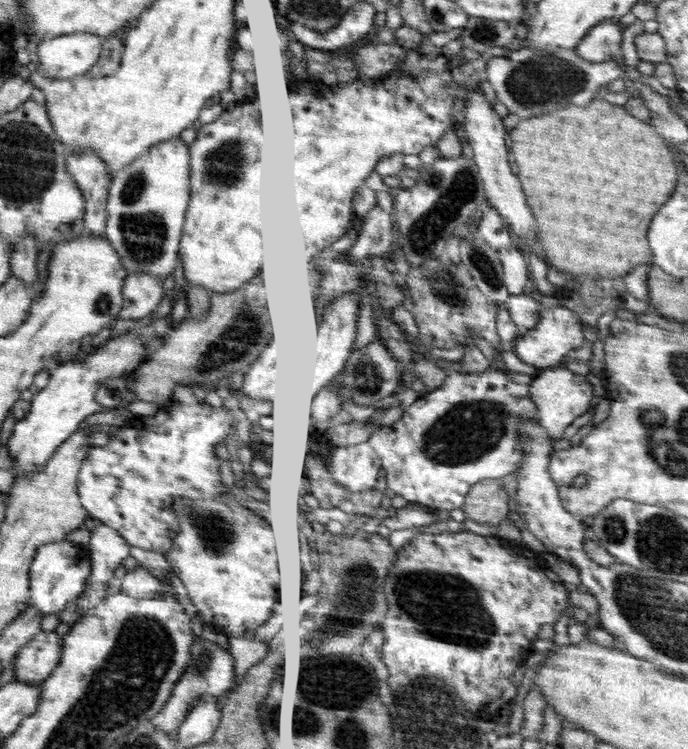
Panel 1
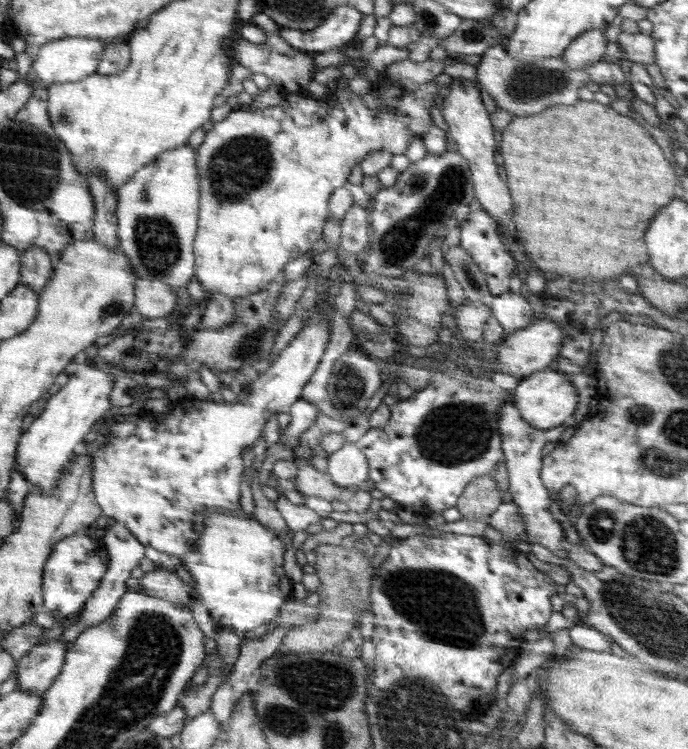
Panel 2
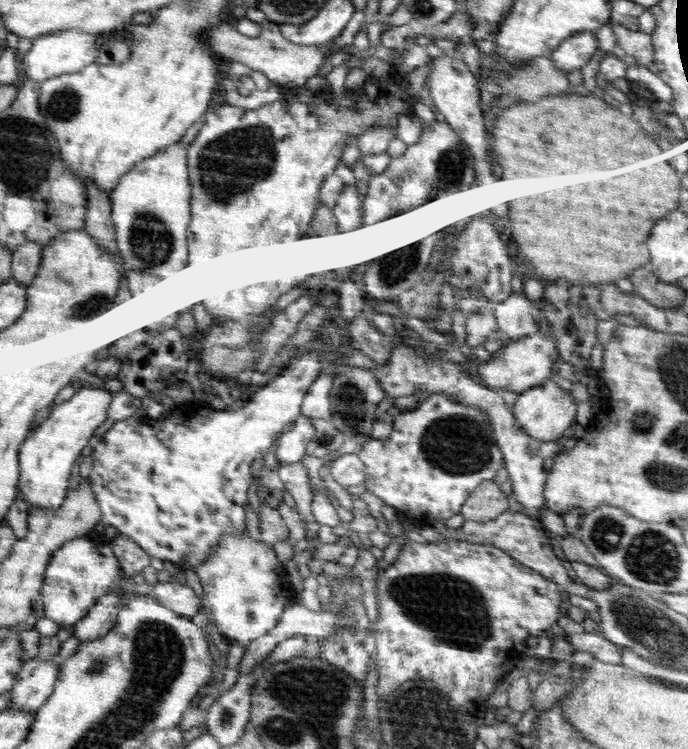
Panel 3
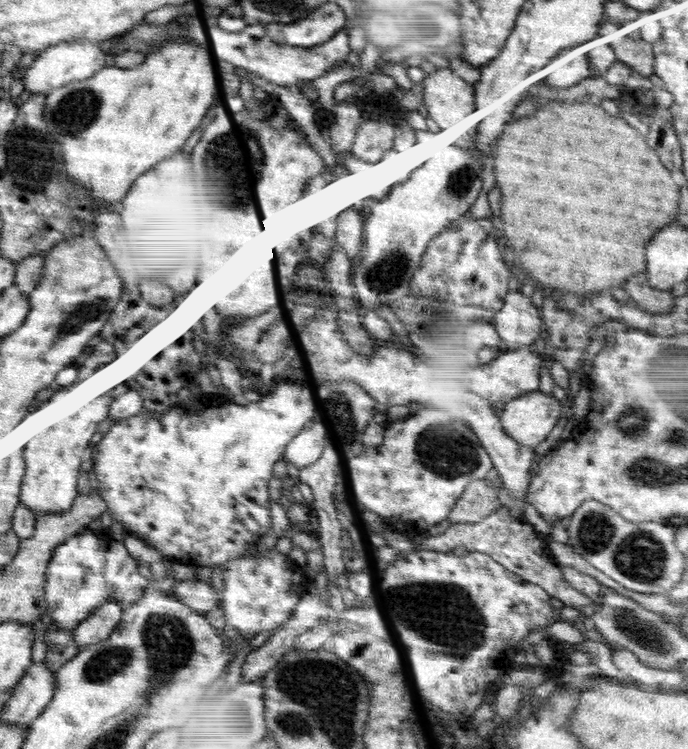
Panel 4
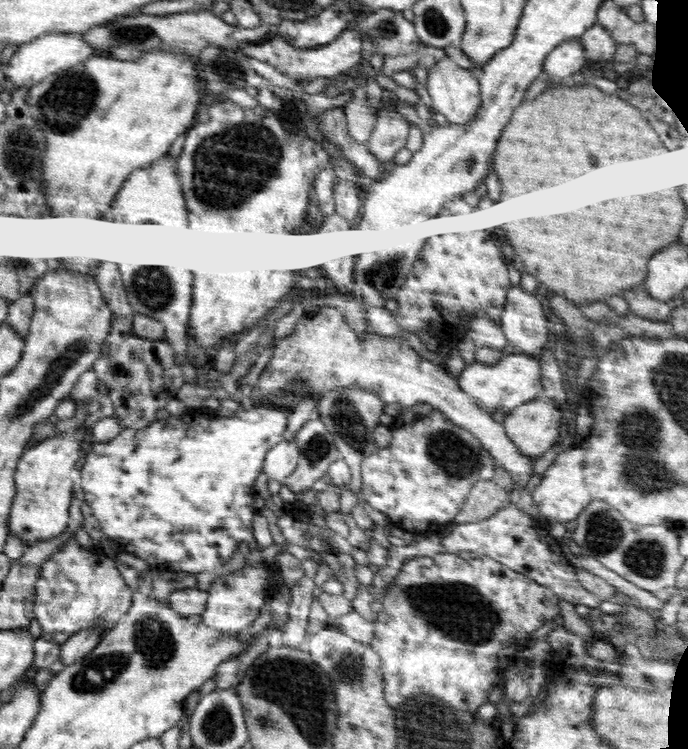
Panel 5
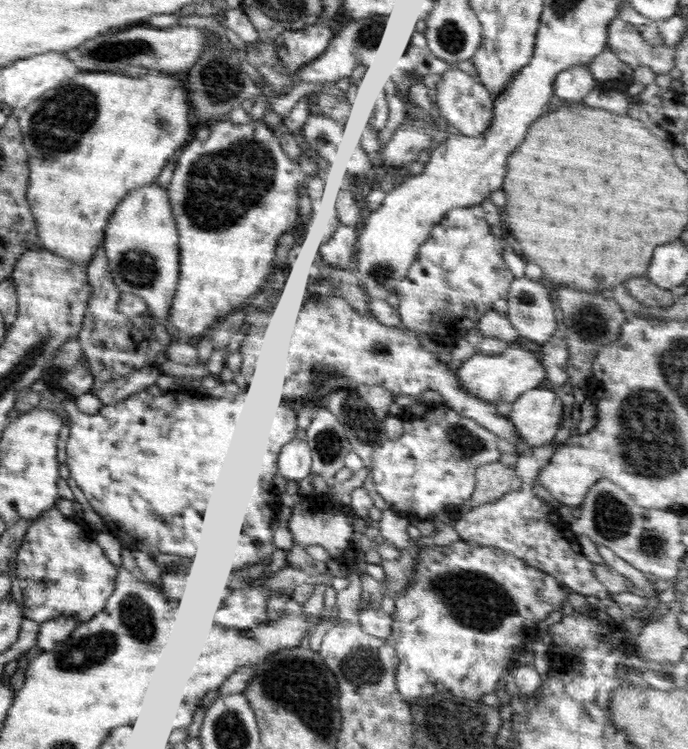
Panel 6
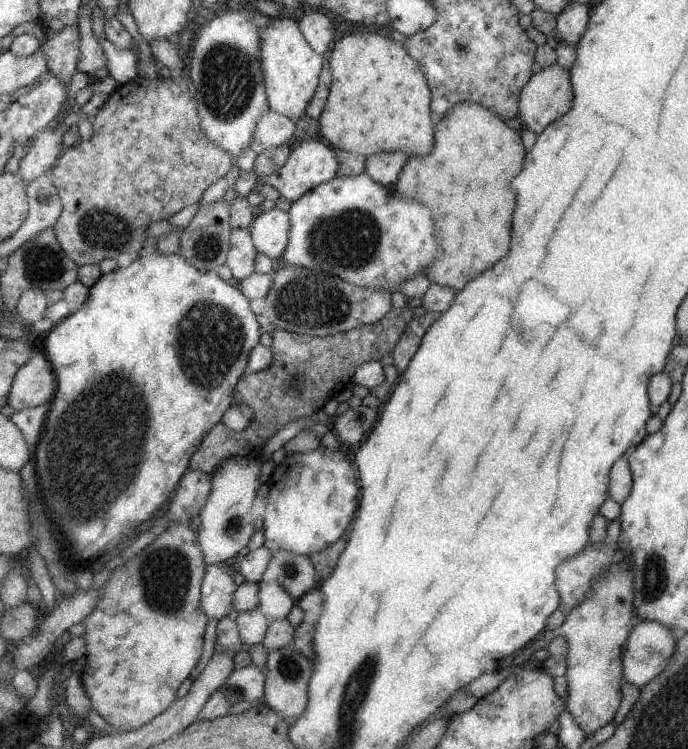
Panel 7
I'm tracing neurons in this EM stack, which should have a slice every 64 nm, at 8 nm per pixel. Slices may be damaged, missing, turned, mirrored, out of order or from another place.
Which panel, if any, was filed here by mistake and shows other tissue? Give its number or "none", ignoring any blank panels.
7

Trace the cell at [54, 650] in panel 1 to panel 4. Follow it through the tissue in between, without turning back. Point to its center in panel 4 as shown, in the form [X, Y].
[31, 698]

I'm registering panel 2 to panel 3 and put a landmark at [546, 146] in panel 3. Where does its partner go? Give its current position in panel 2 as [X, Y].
[549, 153]

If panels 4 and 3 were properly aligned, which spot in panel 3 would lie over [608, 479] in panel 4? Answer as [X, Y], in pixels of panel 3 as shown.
[619, 480]

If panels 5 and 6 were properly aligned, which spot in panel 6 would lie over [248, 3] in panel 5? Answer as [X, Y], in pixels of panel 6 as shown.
[247, 14]

